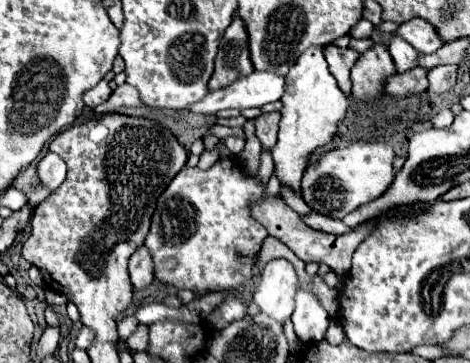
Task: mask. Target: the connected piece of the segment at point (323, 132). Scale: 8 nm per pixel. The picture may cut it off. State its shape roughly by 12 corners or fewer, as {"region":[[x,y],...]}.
{"region":[[321,48],[285,78],[281,186],[301,192],[309,154],[333,140],[349,106]]}

